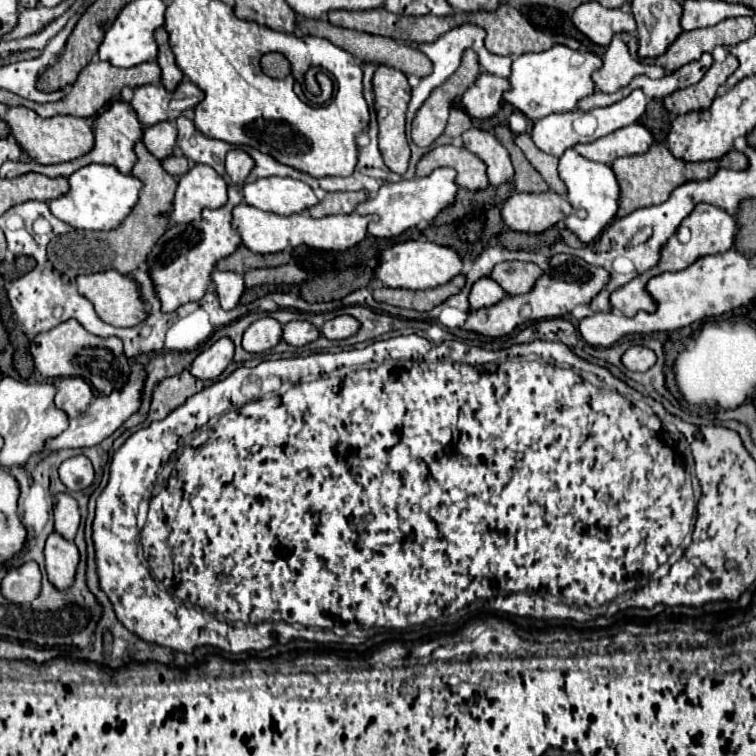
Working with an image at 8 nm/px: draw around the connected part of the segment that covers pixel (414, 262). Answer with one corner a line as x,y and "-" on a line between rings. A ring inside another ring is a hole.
408,240
394,244
384,250
380,256
380,266
376,278
390,288
412,288
412,290
430,290
450,282
454,276
462,274
462,258
450,246
440,246
430,240

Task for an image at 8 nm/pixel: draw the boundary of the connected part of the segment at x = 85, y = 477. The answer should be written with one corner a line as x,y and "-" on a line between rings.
74,456
74,458
68,458
60,464
58,468
58,474
60,474
60,480
62,484
68,488
68,490
84,490
92,484
92,478
94,478
94,468
90,464
90,460
86,456

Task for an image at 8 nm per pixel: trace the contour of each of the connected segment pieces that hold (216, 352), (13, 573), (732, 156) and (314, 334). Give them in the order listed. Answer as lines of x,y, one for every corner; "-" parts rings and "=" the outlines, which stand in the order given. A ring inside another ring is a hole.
220,338
218,342
214,342
210,348
202,350
194,358
194,362
190,366
190,374
196,376
198,380
216,378
232,362
232,356
234,356
234,344
232,344
232,340
=
26,562
10,570
2,580
2,596
14,604
30,602
40,592
40,570
36,562
=
738,150
728,152
722,160
724,160
724,168
732,168
732,170
746,170
748,168
748,158
=
294,320
294,322
288,322
282,326
282,340
290,346
304,346
304,344
316,340
318,336
320,336
318,328
310,322

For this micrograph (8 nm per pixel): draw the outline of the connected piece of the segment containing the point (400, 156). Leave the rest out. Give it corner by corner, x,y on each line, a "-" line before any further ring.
378,66
376,74
374,74
374,96
376,96
376,112
378,112
378,120
380,120
380,152
382,158
386,162
386,166
396,172
396,174
404,174
408,170
408,162
410,162
410,146
406,140
406,108
410,102
410,84
408,78
390,66

